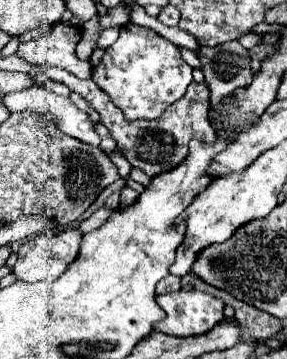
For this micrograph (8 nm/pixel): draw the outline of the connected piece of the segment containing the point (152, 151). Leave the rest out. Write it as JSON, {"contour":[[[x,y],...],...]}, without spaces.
{"contour":[[[42,67],[46,77],[52,81],[62,81],[64,85],[70,87],[70,91],[80,93],[94,111],[100,113],[100,123],[104,127],[108,127],[112,139],[116,141],[118,149],[124,153],[124,157],[128,159],[128,163],[132,167],[142,169],[148,177],[160,175],[162,171],[168,171],[172,167],[176,167],[188,153],[188,143],[192,139],[192,135],[204,139],[204,141],[214,141],[214,129],[210,129],[210,121],[208,121],[208,111],[210,111],[210,89],[206,83],[190,83],[188,91],[182,95],[182,99],[178,99],[176,103],[172,103],[162,117],[146,121],[134,121],[130,123],[122,111],[118,111],[118,107],[114,107],[114,103],[110,103],[110,99],[106,99],[106,91],[102,91],[92,79],[78,79],[72,73],[68,73],[66,69],[58,69],[58,67]]]}

